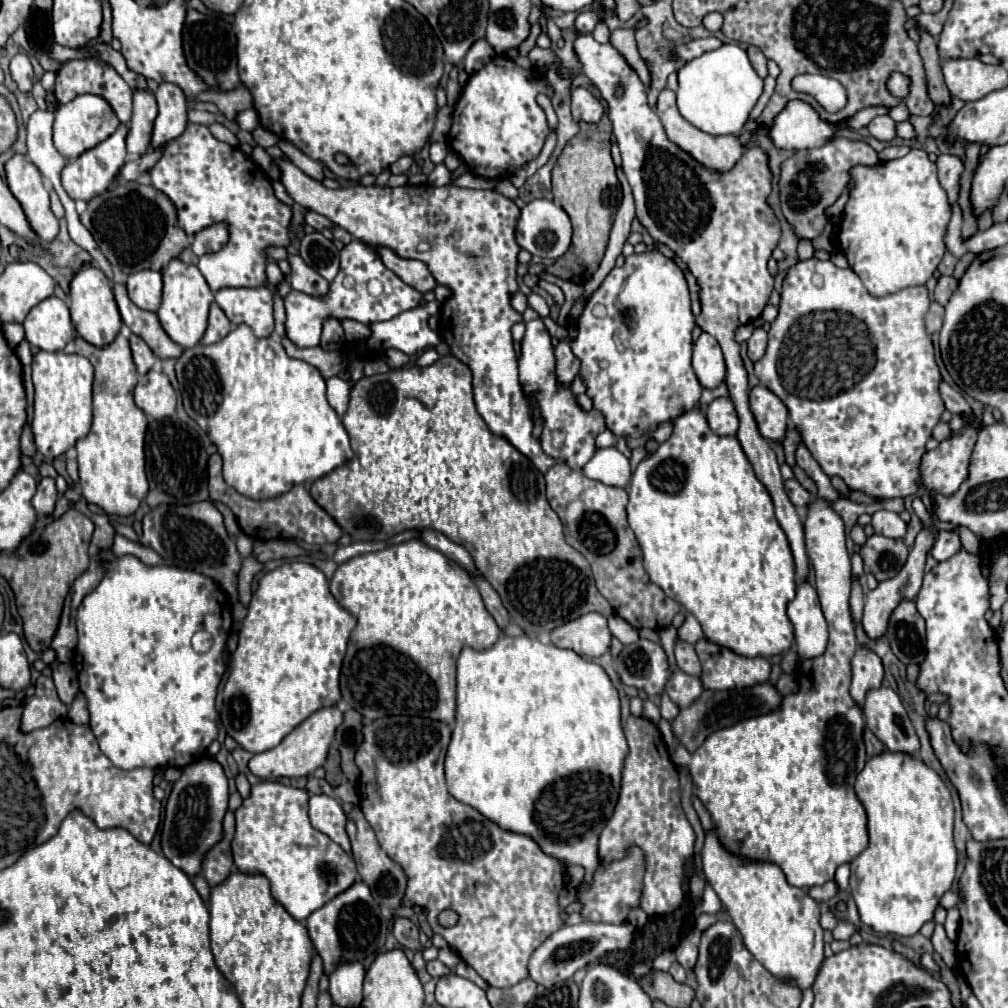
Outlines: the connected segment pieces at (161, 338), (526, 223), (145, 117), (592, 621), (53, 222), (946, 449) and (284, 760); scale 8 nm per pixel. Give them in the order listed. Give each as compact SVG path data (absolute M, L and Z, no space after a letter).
M116 285L114 287L114 295L116 295L116 303L120 309L120 317L124 321L124 325L128 325L128 329L142 337L148 347L154 351L156 357L160 359L178 359L182 355L182 347L178 343L174 343L166 331L162 329L156 313L138 309L126 295L126 287L124 285Z
M548 199L530 201L518 219L516 239L536 257L558 259L570 247L572 227L566 211Z
M134 91L134 113L128 125L130 133L126 139L128 153L132 157L144 155L150 149L156 115L158 115L158 109L156 109L154 95L148 91Z
M588 613L580 619L568 621L552 631L552 643L560 649L572 649L582 657L600 657L610 647L610 629L606 617Z
M14 155L6 163L6 181L12 195L22 205L32 231L42 241L52 241L58 235L58 219L50 211L50 197L38 167L24 155Z
M962 429L942 441L938 449L928 451L922 459L922 481L930 491L952 495L960 483L968 477L968 463L972 447L976 443L976 431Z
M338 705L318 709L308 719L304 719L290 735L286 735L278 747L254 755L250 759L250 763L248 763L250 771L260 779L308 777L308 775L312 775L318 767L322 767L326 763L328 747L330 747L330 743L334 739L336 727L342 723L342 719L344 719L344 713L342 713L342 709Z

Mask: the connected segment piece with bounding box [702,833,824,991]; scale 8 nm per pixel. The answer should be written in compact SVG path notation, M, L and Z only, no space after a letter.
M710 833L702 849L706 881L712 885L732 923L742 933L746 949L774 975L796 981L798 989L812 987L824 961L824 929L820 927L820 903L802 889L792 887L782 869L772 863L740 861L728 855Z

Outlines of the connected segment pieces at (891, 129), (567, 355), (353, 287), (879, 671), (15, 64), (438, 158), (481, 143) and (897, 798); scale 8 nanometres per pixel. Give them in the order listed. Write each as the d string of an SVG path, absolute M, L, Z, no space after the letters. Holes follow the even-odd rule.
M888 115L874 117L868 123L868 131L870 131L872 137L876 137L880 141L892 141L896 137L896 123Z
M558 343L558 347L554 349L554 357L556 357L556 379L560 385L568 385L578 375L580 361L572 355L568 343Z
M352 241L340 251L340 273L336 279L330 283L330 291L324 297L310 297L300 291L290 291L284 297L286 305L286 337L296 345L296 347L316 347L320 345L320 335L322 335L322 323L326 317L336 317L336 319L356 319L364 325L374 323L374 321L384 321L400 315L402 311L414 309L420 305L422 293L416 289L408 287L400 277L396 277L392 271L384 267L380 257L374 253L374 249L362 241ZM370 279L378 279L384 285L382 295L372 297L366 289Z
M860 647L852 657L852 685L850 685L852 699L862 707L866 691L880 687L882 677L884 677L884 667L880 657Z
M16 53L10 61L10 73L12 73L12 79L18 83L20 91L30 91L32 89L32 63L28 59L26 53Z
M430 143L430 159L432 159L432 163L442 163L444 161L444 157L446 157L446 151L448 151L448 147L446 147L446 143Z
M494 57L468 79L454 107L450 147L462 157L472 173L486 179L510 177L516 169L538 157L550 133L546 115L536 103L538 93L550 95L546 81L518 67L508 57Z
M888 749L866 761L864 769L856 777L854 791L868 815L868 847L850 863L850 893L864 925L878 933L910 937L918 933L926 921L932 921L940 897L952 887L954 881L956 847L952 839L954 805L950 791L940 775L922 759Z

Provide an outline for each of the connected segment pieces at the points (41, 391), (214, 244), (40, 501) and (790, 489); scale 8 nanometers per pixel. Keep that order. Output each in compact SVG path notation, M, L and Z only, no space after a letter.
M38 351L32 361L32 381L34 381L34 405L32 405L32 433L36 439L38 451L46 459L54 459L66 453L76 445L78 439L84 439L92 425L92 389L94 368L92 363L82 355L66 355L64 351L48 353Z
M216 223L212 227L202 229L200 233L194 235L192 251L196 255L206 255L206 253L216 253L220 251L228 241L228 227L222 223Z
M48 477L42 479L42 481L38 483L36 495L32 497L34 509L36 509L38 513L42 513L42 515L50 515L50 513L54 511L54 505L56 505L56 495L58 495L58 491L56 491L54 479L48 479Z
M796 479L784 481L784 487L786 487L786 493L788 493L790 501L792 501L796 507L806 507L806 505L810 503L810 493L808 493Z

